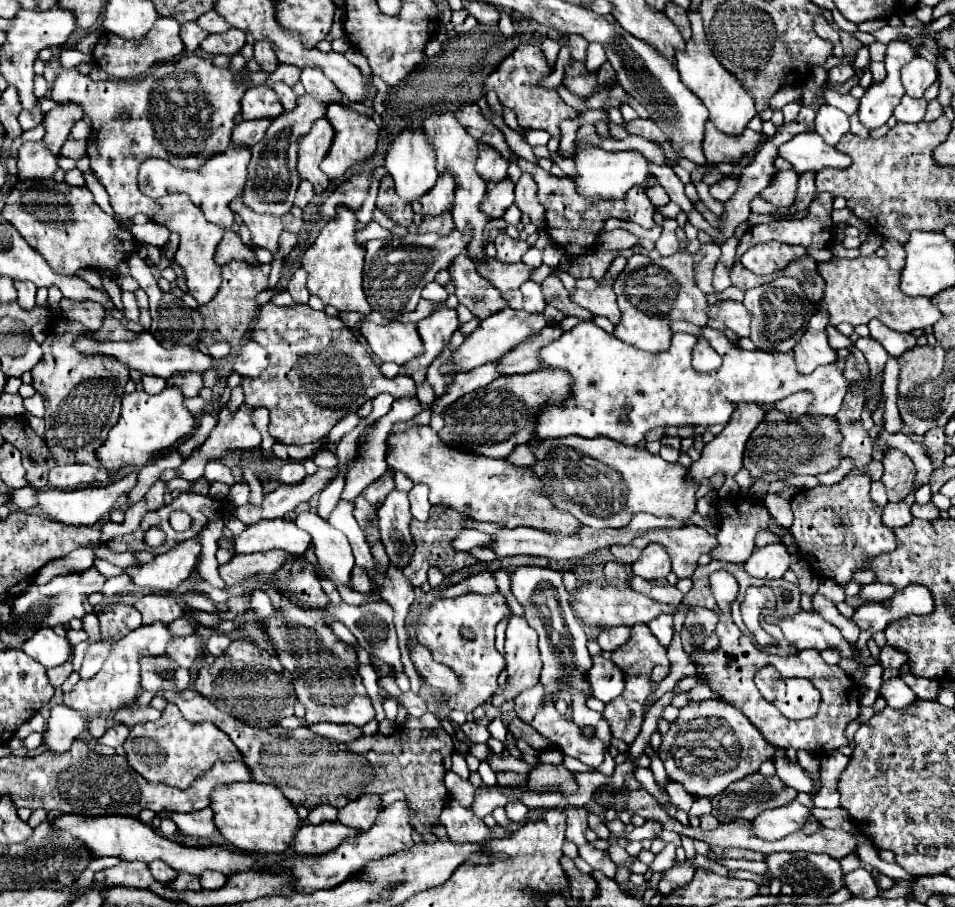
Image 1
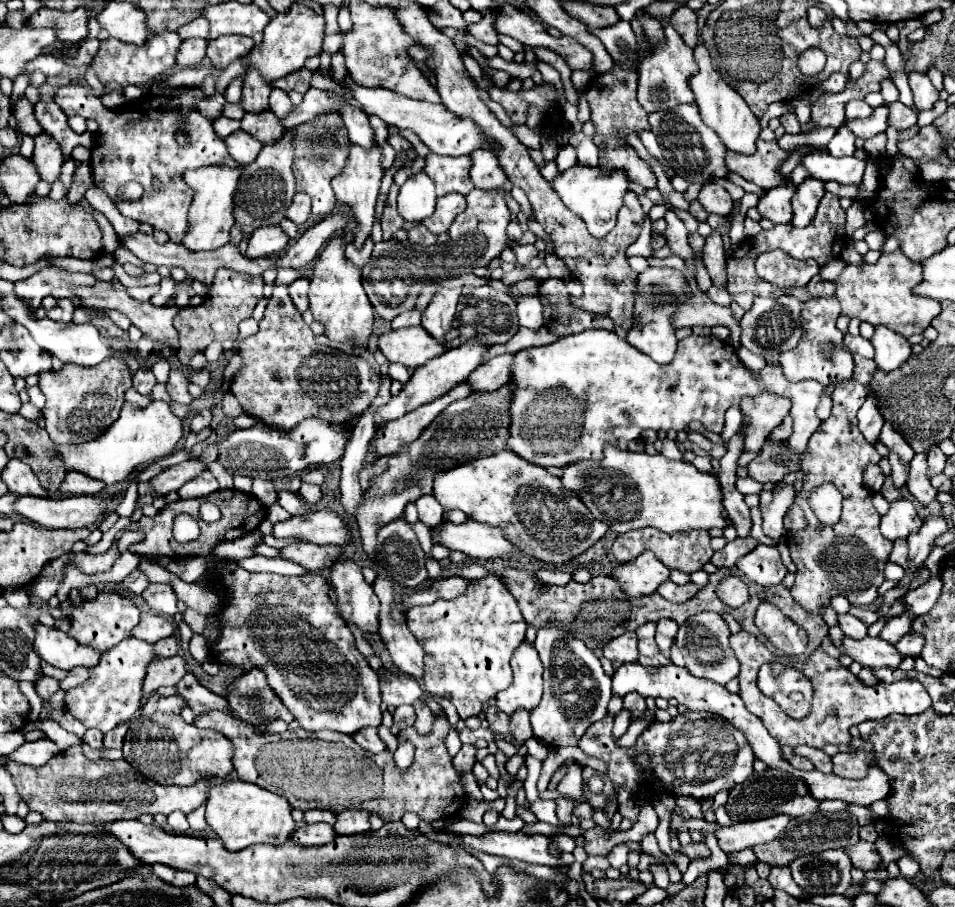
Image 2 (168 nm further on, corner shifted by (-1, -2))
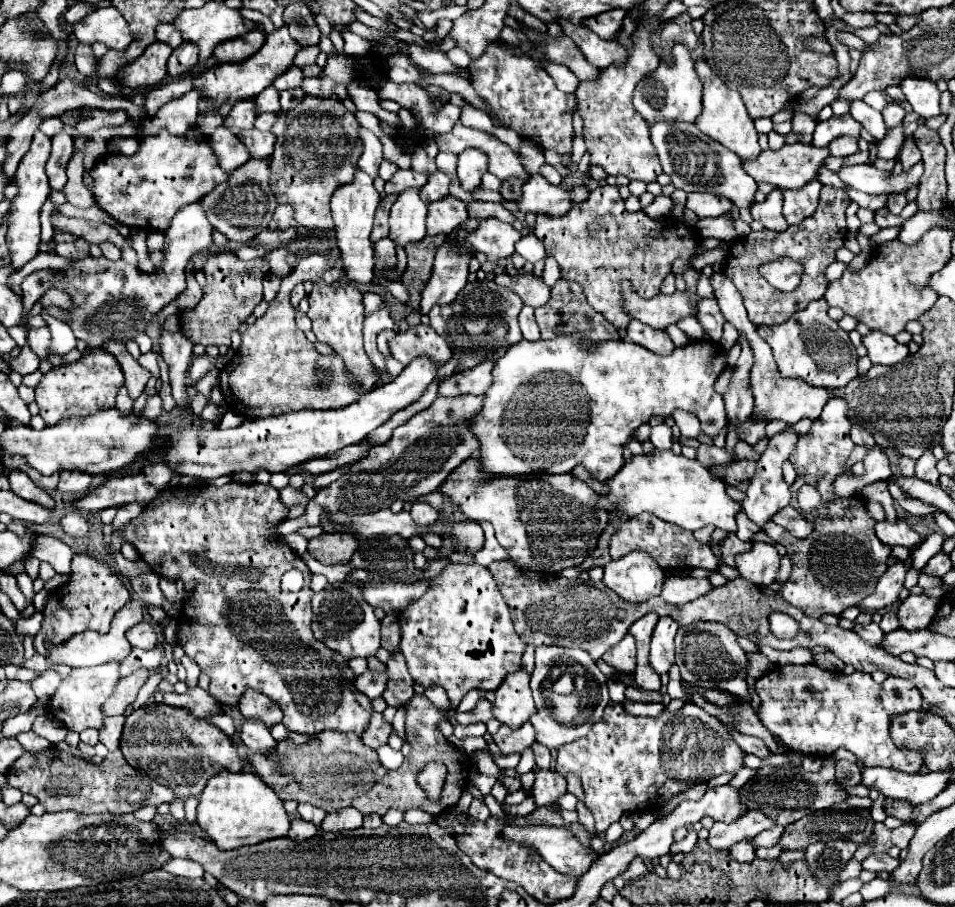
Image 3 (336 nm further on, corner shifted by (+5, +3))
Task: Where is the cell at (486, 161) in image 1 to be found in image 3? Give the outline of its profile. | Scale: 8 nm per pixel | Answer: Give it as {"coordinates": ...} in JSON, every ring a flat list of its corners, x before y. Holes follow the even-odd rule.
{"coordinates":[[466,149,458,155,458,179,462,189,474,191,480,187,482,175,488,171,488,157,478,149]]}

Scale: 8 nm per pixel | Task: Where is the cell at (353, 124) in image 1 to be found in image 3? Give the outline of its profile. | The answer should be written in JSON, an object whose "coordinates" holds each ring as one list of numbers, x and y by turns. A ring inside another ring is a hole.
{"coordinates":[[356,169,352,183,340,185,332,195,332,217,334,217,334,227,336,227,336,239,338,239,342,259,344,259,346,277,354,283,370,283,374,277,372,275,374,253,372,253,370,231,372,231,374,211,378,203,380,203,380,195,372,185,372,177,366,175,362,169]]}

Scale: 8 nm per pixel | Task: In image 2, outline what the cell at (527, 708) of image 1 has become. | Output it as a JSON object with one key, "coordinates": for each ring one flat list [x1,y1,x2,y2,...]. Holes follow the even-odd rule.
{"coordinates":[[516,710,514,716,510,718,510,734,516,740,518,746,524,746,524,742,528,738,532,738,532,728,530,728,530,720,528,720,528,712,526,710]]}

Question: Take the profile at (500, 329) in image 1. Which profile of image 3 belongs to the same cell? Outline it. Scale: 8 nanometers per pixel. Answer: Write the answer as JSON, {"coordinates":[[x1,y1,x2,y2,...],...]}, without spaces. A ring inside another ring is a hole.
{"coordinates":[[416,357,404,371,392,379,390,383,374,387,374,391,368,391,358,399,358,403,352,403,350,407,342,407,338,411,316,411,316,409,302,409,302,411,292,411,292,413,282,413,274,417,262,417,262,419,244,419,242,425,234,429,188,429,188,431,172,431,168,435,166,443,166,463,176,471,176,477,172,479,172,485,178,485,178,479,182,475,192,475,198,479,214,479,220,475,234,475,238,471,250,471,256,473,260,469,266,469,268,473,278,473,278,471,290,471,298,467,304,461,316,459,316,457,330,457,336,451,340,451,346,445,360,443,366,439,374,429,384,425,396,411,412,405,422,397,426,387,434,381,440,365,430,359,430,357]]}

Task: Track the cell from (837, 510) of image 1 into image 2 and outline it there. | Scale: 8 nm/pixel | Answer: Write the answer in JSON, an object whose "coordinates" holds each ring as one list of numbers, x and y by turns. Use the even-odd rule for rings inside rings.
{"coordinates":[[856,380,836,384,832,392,832,414,812,434,806,454,800,458,804,486,796,496,796,504,804,510,808,528,802,532,790,532,792,536,788,536,792,562,796,564,796,582,790,592,806,612,816,612,818,616,822,616,824,606,828,606,834,596,846,596,852,606,872,604,878,598,880,584,884,582,884,566,892,550,892,542,888,542,878,530,880,516,872,506,872,492,862,480,862,470,869,464,880,462,880,454,864,440,856,426,856,412,866,400,864,390,864,384],[824,482,832,482,844,498,842,518,834,526,820,526,808,506,810,490]]}

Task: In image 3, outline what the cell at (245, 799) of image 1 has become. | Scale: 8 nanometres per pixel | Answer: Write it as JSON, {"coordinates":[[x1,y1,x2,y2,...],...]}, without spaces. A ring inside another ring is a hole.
{"coordinates":[[220,771,218,777,210,779,200,795,196,823,208,833,218,849,236,849,266,839,278,839,290,829,290,819,284,811,282,799,272,787,262,783,262,779,250,771]]}

